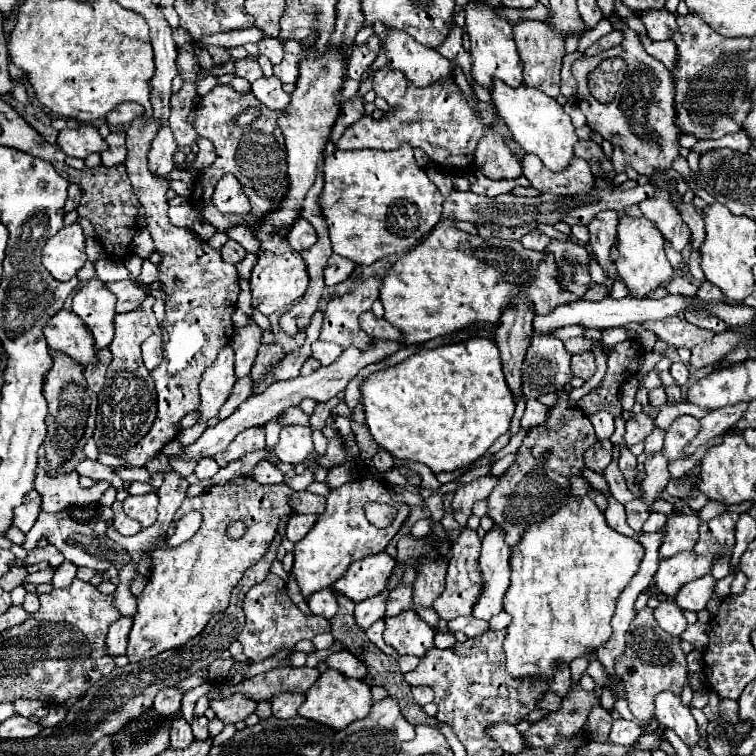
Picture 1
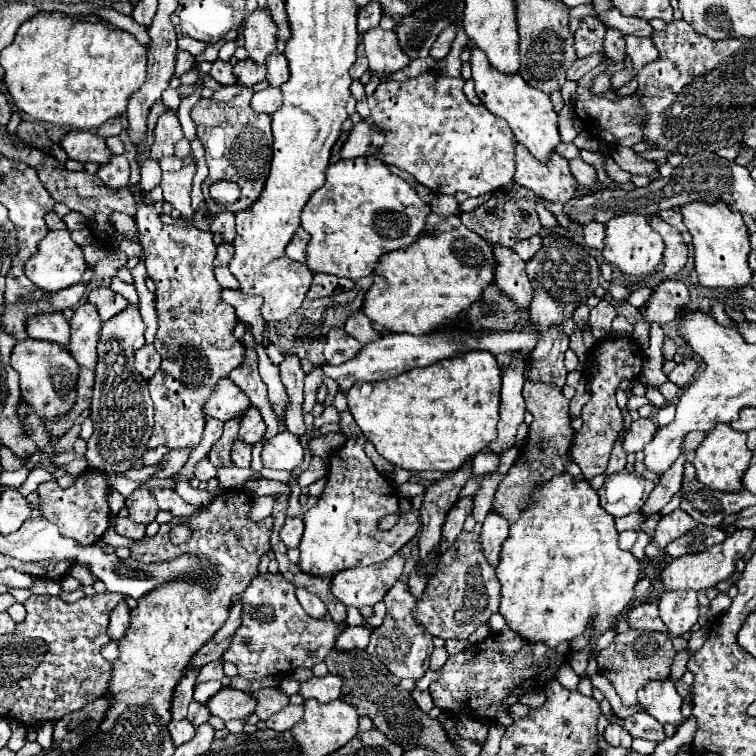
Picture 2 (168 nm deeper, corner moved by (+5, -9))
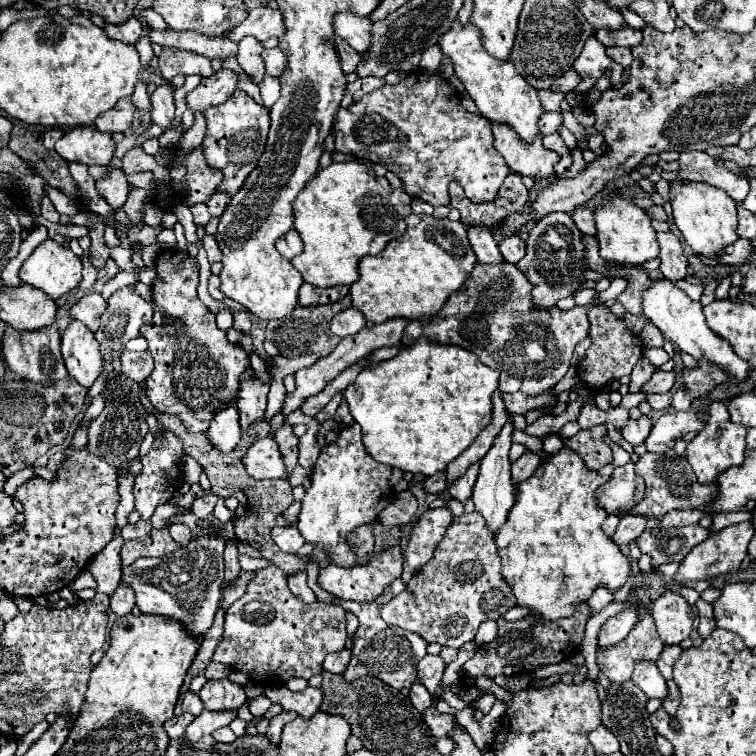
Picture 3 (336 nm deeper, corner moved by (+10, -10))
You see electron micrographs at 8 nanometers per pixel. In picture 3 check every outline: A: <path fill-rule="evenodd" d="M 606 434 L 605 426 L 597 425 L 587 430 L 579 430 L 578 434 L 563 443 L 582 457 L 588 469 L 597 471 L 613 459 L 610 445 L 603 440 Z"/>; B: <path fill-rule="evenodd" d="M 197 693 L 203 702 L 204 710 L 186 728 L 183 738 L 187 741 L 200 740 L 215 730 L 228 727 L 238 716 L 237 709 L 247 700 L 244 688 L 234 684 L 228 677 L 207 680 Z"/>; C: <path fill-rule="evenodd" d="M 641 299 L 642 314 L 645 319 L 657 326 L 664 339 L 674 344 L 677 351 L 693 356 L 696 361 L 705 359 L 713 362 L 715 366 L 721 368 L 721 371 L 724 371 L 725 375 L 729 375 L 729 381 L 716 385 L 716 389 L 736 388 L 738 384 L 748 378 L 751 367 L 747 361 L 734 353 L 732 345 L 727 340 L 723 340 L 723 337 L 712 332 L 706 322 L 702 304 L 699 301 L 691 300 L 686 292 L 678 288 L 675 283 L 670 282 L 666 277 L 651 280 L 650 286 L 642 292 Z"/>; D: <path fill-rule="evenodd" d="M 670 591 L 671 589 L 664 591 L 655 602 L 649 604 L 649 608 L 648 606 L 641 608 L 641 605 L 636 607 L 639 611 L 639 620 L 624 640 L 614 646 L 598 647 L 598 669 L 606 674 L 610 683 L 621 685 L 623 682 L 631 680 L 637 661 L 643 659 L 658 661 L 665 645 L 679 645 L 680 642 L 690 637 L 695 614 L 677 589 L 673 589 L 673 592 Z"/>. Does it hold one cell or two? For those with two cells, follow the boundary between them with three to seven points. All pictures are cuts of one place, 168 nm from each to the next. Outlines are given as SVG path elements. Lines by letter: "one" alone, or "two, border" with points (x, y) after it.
A: one
B: two, border (204, 709), (220, 710), (236, 710)
C: one
D: two, border (649, 608), (648, 610), (654, 621), (657, 635), (665, 644)

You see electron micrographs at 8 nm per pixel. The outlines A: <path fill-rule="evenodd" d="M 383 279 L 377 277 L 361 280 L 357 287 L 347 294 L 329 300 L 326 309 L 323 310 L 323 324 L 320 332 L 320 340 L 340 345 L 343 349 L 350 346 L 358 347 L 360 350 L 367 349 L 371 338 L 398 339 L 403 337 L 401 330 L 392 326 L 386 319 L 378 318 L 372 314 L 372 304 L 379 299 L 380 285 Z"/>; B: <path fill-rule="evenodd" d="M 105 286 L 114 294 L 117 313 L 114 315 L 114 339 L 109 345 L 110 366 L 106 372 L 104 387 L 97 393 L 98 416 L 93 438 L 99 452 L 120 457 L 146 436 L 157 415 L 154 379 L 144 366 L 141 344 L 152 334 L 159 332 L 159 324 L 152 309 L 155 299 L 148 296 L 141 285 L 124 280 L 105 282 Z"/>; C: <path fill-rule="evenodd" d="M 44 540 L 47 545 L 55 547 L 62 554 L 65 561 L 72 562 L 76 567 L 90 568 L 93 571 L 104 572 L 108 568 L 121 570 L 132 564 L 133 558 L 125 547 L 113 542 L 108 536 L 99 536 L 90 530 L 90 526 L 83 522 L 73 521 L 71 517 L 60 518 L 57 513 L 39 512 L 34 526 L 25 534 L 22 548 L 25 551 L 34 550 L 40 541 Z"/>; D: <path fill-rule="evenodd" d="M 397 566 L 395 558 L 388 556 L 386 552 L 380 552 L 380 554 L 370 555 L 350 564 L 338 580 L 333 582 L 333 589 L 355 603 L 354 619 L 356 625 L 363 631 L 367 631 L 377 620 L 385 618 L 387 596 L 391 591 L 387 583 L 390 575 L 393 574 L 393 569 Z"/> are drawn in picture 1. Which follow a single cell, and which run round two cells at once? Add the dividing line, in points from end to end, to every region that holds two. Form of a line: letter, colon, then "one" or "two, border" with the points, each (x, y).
A: two, border (370, 311), (365, 311), (358, 318), (358, 324), (371, 337)
B: two, border (147, 295), (137, 307), (130, 311), (117, 313)
C: one
D: two, border (387, 587), (379, 593), (355, 603)

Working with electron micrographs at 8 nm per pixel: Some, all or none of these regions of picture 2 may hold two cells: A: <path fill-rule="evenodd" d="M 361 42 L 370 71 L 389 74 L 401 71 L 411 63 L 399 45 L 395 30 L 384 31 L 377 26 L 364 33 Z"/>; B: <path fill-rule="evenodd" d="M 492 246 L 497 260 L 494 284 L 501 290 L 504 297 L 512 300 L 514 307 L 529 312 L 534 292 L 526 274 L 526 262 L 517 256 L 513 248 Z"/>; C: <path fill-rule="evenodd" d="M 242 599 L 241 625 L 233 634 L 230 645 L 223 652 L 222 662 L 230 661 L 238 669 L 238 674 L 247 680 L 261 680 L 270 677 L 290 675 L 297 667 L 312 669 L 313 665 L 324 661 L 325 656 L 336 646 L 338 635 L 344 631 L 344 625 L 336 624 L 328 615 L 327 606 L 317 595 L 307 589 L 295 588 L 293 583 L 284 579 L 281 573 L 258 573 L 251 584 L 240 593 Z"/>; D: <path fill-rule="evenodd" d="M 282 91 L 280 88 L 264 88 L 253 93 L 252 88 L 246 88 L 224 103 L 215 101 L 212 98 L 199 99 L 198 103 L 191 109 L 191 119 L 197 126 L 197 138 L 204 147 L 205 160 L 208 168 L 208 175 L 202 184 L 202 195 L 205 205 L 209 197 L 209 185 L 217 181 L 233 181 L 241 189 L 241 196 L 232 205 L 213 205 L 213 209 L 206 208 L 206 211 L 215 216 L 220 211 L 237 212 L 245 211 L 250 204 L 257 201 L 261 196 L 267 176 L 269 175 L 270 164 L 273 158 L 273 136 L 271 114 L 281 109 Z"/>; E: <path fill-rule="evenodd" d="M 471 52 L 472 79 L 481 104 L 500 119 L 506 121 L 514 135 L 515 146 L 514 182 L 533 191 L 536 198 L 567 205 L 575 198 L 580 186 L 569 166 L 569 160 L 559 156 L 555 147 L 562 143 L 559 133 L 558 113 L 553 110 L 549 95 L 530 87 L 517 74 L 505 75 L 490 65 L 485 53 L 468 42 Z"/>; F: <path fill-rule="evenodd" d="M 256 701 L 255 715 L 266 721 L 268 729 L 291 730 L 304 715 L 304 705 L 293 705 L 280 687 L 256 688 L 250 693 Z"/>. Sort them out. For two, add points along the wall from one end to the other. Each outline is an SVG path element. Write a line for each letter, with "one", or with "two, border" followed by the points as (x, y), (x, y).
A: one
B: one
C: two, border (296, 588), (296, 599), (308, 614), (318, 619), (327, 615)
D: two, border (253, 93), (249, 99), (249, 105), (256, 112), (266, 113), (270, 116)
E: two, border (517, 144), (519, 143), (524, 146), (543, 163), (550, 159), (554, 151)
F: two, border (289, 704), (283, 706), (266, 722)

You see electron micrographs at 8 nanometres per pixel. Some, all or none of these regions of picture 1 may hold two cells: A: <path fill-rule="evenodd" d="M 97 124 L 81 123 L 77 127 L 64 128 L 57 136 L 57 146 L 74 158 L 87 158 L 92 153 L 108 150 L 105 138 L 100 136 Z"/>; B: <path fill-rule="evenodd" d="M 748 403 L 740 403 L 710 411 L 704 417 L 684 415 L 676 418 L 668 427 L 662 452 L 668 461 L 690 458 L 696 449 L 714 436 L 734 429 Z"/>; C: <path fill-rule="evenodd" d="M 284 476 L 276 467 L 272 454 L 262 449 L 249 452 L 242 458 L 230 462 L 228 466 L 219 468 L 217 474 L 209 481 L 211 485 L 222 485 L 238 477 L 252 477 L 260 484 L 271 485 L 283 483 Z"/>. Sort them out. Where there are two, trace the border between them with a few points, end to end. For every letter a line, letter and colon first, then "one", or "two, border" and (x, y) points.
A: one
B: two, border (698, 418), (697, 433), (683, 448), (683, 457)
C: two, border (272, 460), (259, 460), (252, 467), (250, 471), (251, 476)

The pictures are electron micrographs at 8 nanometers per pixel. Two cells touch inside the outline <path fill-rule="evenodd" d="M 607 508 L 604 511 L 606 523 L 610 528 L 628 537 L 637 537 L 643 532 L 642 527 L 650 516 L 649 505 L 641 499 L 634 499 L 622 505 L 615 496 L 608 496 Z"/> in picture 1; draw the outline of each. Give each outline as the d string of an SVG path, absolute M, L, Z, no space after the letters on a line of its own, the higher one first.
M608 496L607 508L604 511L606 523L610 528L628 537L637 537L637 532L628 525L625 514L625 505L622 505L615 496Z
M634 499L625 505L625 514L627 517L627 522L634 532L640 534L643 532L642 527L650 516L651 509L649 505L643 503L641 499Z

